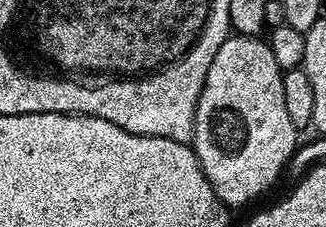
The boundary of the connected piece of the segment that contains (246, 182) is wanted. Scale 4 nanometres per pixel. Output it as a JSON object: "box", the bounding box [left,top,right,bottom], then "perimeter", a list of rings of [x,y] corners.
{"box":[190,35,298,206],"perimeter":[[[229,35],[228,40],[222,42],[222,50],[218,50],[218,54],[214,54],[214,62],[210,62],[210,74],[206,74],[206,82],[202,86],[202,94],[198,98],[196,117],[194,118],[194,134],[190,144],[191,147],[196,149],[196,157],[210,182],[210,186],[214,186],[214,194],[218,194],[218,198],[225,206],[248,204],[251,200],[258,199],[276,179],[281,179],[285,175],[285,168],[297,150],[298,140],[296,140],[296,136],[298,136],[298,129],[294,126],[294,122],[290,122],[290,113],[286,110],[286,102],[282,95],[283,77],[284,72],[278,66],[278,62],[274,62],[274,54],[270,54],[270,46],[267,39],[255,36]]]}

